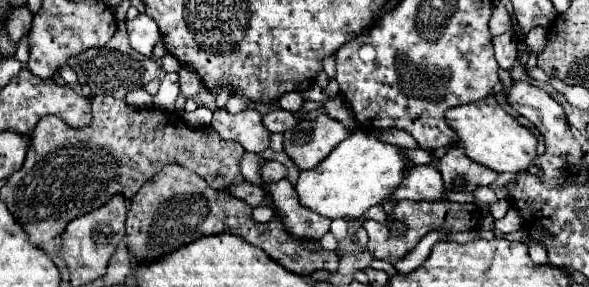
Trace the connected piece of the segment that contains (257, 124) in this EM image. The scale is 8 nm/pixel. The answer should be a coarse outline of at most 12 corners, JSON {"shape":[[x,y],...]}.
{"shape":[[216,110],[212,126],[224,140],[260,154],[270,144],[256,110]]}

